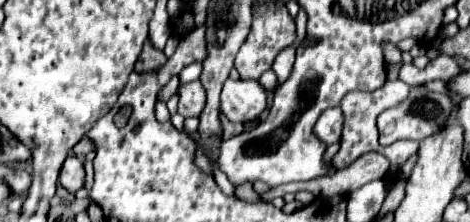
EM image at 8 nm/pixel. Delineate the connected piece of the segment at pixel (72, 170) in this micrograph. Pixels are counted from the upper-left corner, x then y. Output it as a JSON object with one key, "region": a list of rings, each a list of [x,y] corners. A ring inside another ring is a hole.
{"region":[[[67,157],[59,175],[59,183],[69,191],[75,193],[79,189],[85,187],[85,171],[83,171],[83,163],[77,157]]]}

